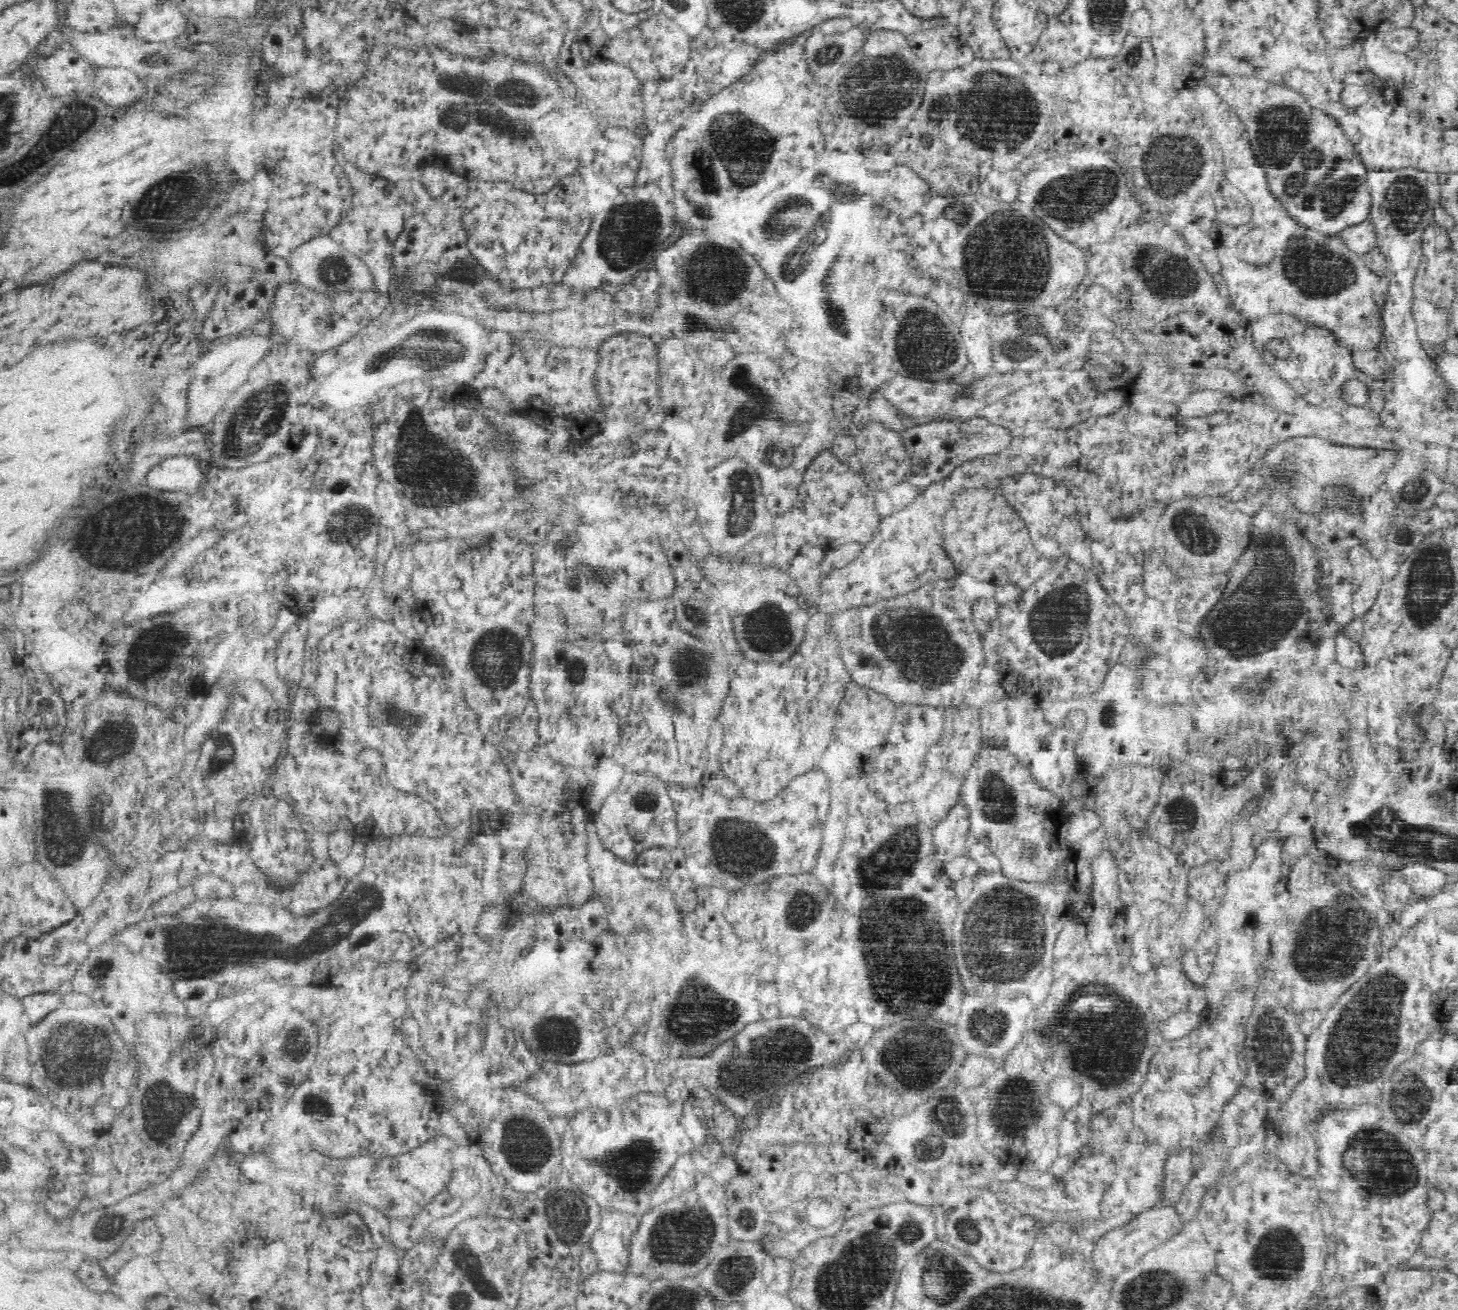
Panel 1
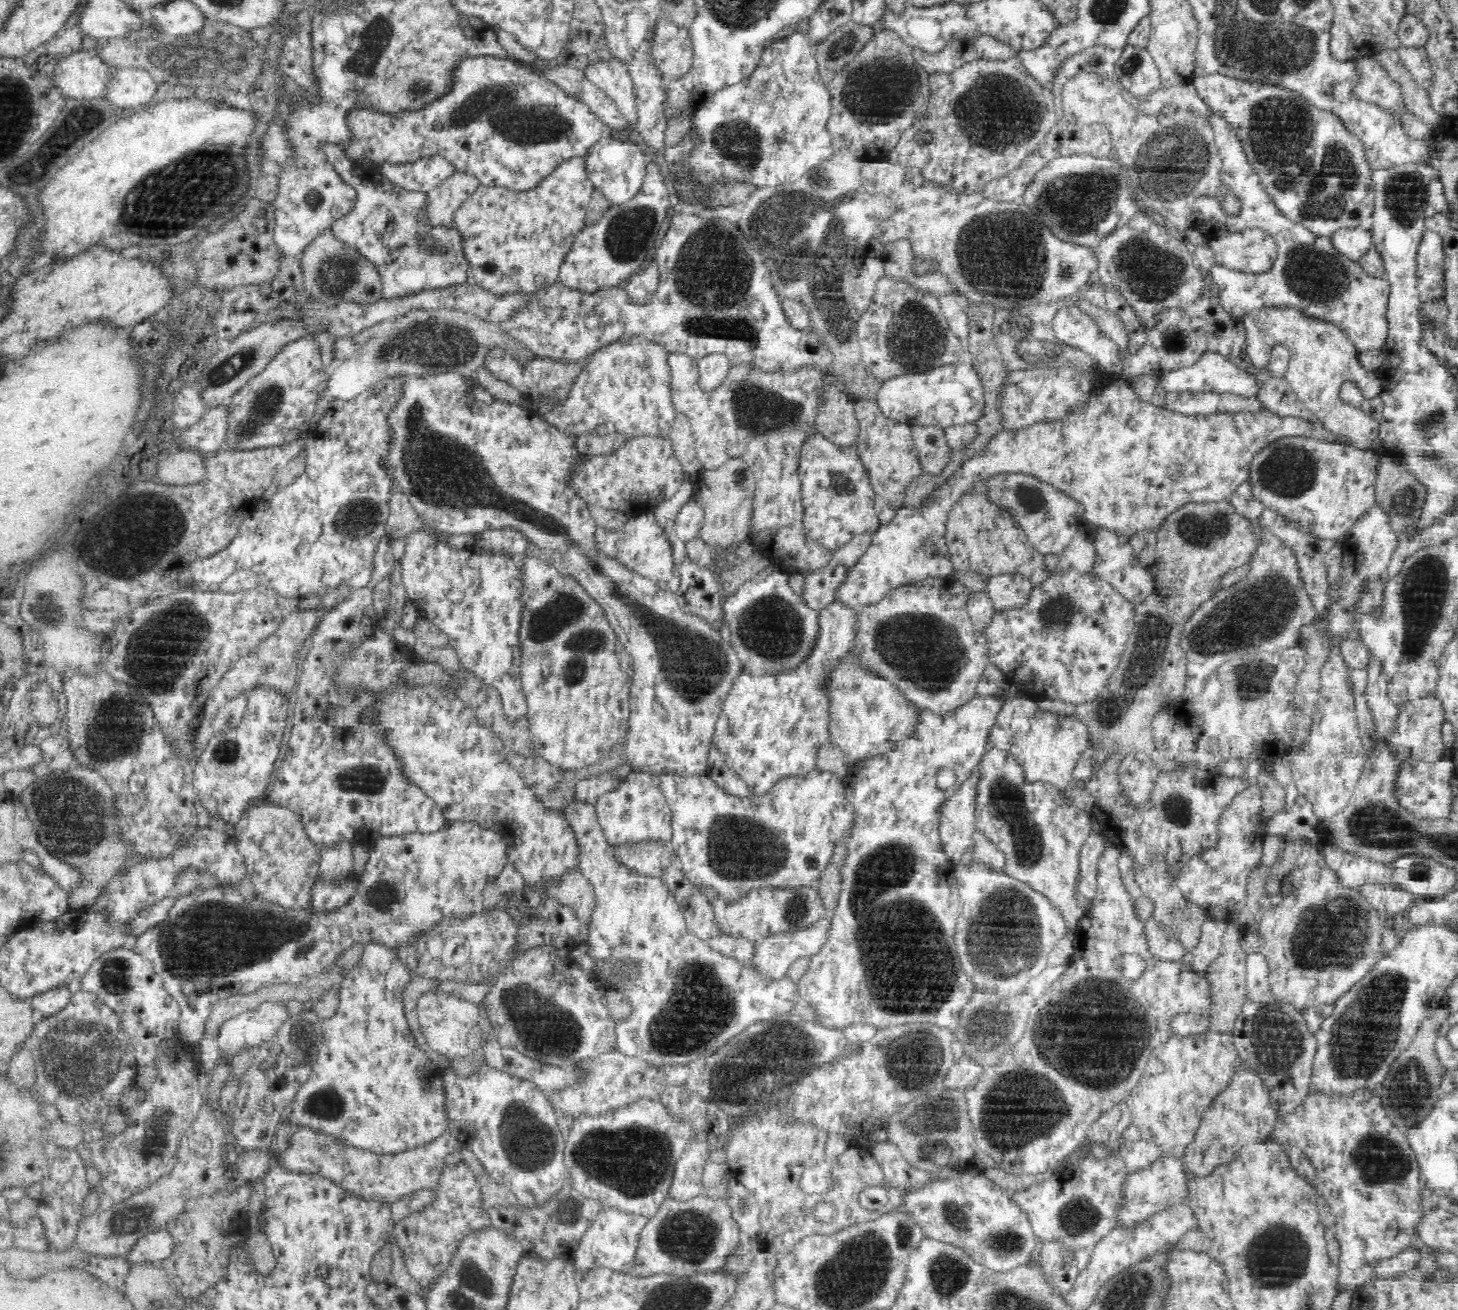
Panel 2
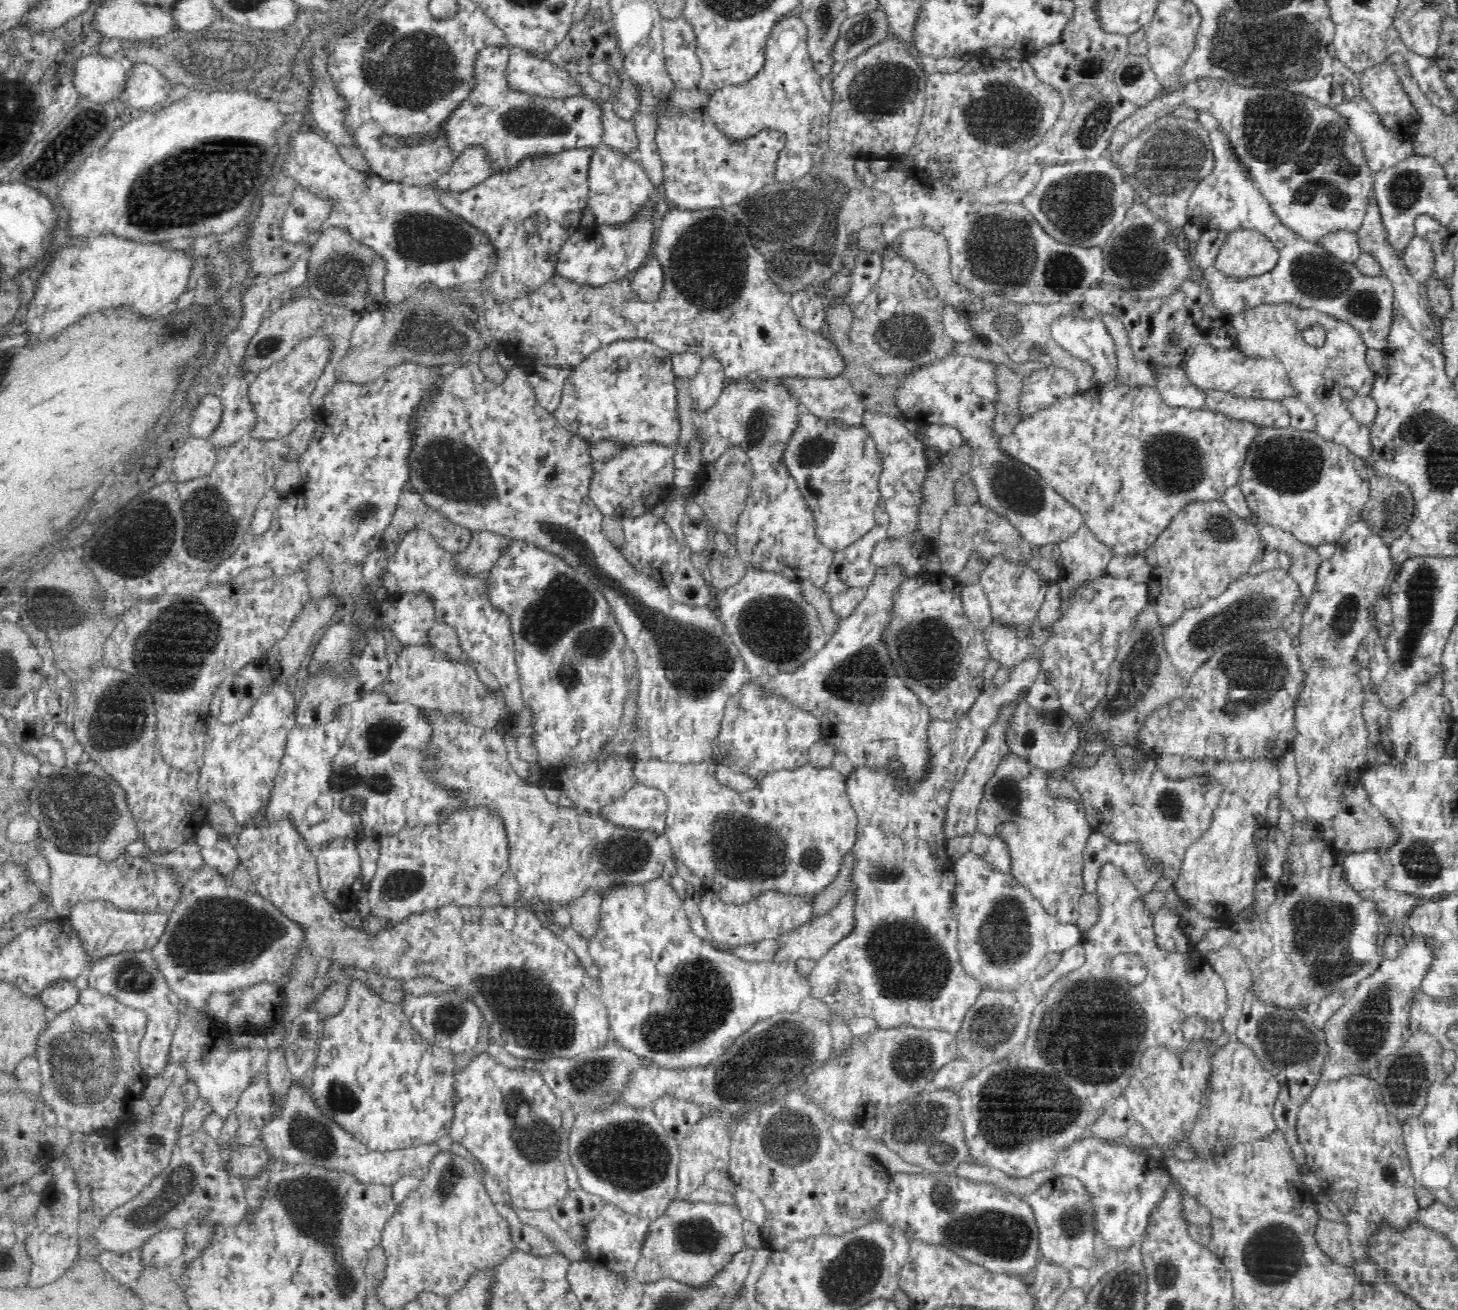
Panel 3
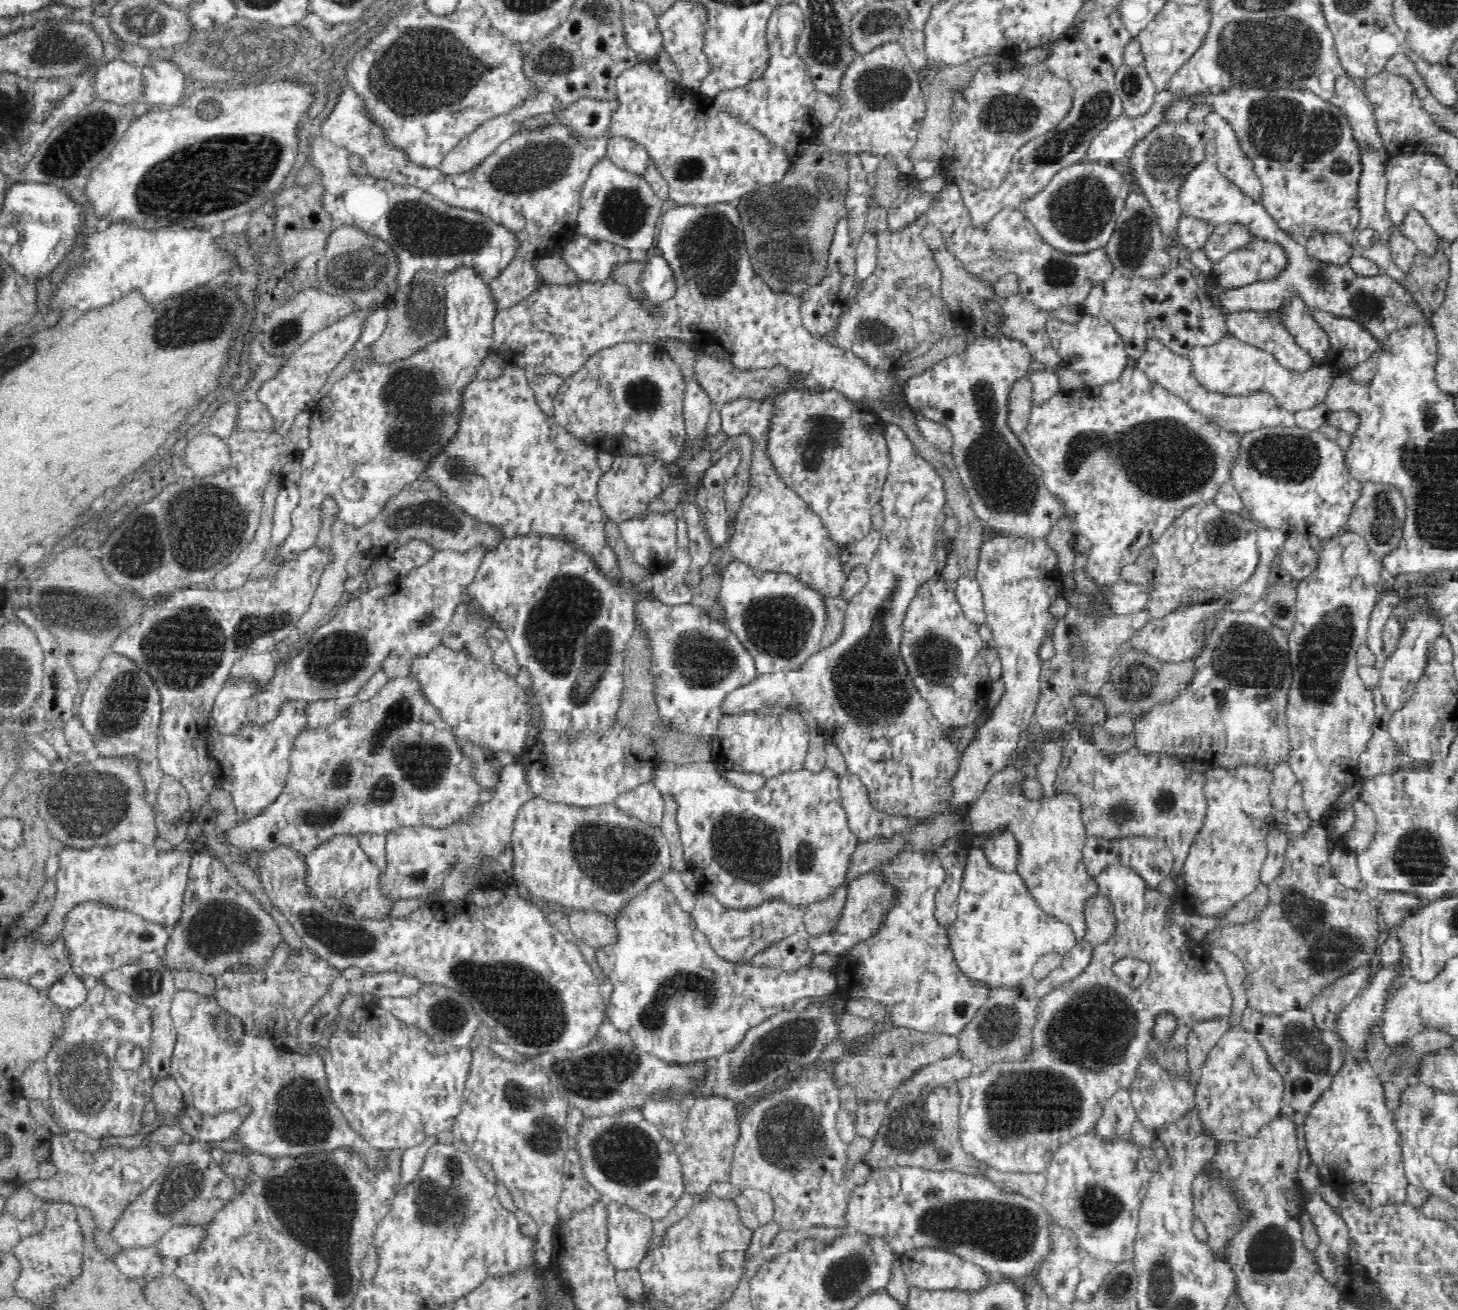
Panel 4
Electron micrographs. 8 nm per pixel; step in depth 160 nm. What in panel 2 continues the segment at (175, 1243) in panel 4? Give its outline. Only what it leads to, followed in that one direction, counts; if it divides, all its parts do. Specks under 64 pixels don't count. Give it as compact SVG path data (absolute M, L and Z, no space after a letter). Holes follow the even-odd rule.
M163 1227L137 1238L134 1246L124 1255L132 1265L161 1263L173 1252L174 1241Z

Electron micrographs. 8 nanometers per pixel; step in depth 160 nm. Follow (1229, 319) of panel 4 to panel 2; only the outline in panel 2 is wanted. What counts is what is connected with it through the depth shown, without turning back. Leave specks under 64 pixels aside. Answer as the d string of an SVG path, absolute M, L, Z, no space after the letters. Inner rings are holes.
M1294 307L1264 308L1252 311L1240 318L1245 328L1246 349L1250 360L1259 369L1264 369L1271 358L1271 348L1276 344L1286 345L1290 351L1290 362L1284 378L1291 390L1308 410L1309 415L1320 412L1322 406L1334 406L1344 380L1352 380L1364 393L1364 398L1380 396L1382 380L1377 372L1366 370L1358 360L1359 351L1347 339L1346 333L1310 316L1302 315Z

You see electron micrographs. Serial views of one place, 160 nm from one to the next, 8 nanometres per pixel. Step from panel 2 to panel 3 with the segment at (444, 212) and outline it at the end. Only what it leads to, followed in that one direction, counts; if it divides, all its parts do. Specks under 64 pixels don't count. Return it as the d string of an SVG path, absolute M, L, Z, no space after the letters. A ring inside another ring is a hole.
M470 148L464 154L455 157L450 172L433 186L436 186L440 193L466 193L483 184L489 176L490 166L483 150Z

